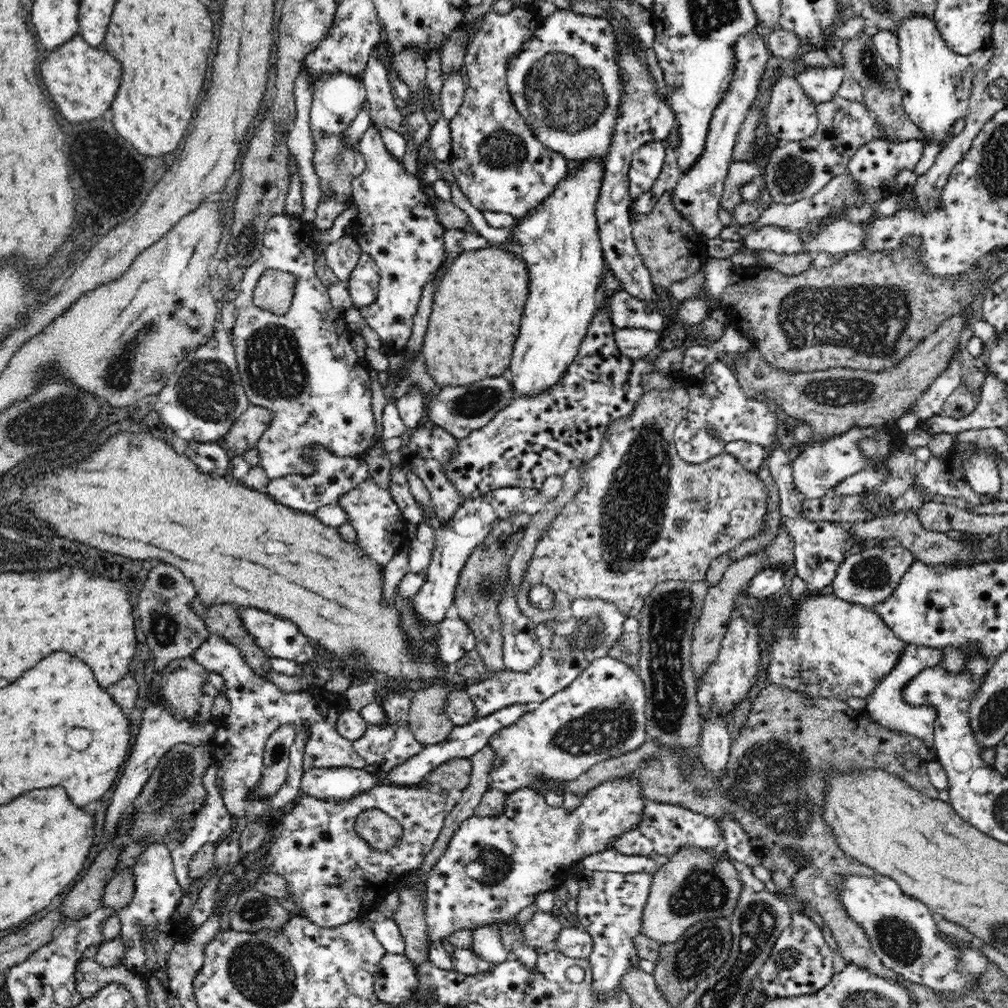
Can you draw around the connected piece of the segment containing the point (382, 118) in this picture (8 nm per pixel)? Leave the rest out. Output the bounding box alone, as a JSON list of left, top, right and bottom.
[361,47,407,142]

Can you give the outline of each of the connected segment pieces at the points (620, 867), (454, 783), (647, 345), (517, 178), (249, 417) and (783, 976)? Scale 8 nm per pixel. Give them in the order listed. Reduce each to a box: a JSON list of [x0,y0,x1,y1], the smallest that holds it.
[[582,850,658,876],[425,758,471,795],[613,327,659,362],[448,8,571,219],[221,404,271,456],[759,918,834,998]]

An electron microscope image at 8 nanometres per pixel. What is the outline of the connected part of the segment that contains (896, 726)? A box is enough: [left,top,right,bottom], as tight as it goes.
[864,643,940,749]

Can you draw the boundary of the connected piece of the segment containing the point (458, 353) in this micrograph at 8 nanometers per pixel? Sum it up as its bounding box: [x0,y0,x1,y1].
[420,246,528,386]

